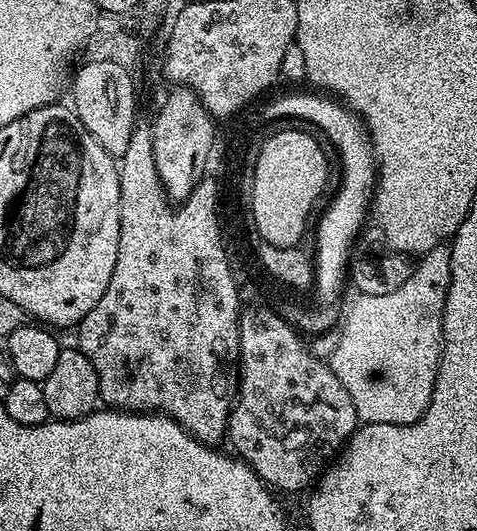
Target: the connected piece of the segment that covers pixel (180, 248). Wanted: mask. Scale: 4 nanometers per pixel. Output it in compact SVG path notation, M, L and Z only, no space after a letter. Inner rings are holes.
M135 127L132 131L132 139L128 139L128 151L124 151L120 158L120 168L118 171L118 178L120 179L120 243L116 251L116 267L112 267L112 279L108 279L108 291L104 291L104 295L100 295L100 303L96 303L96 307L92 307L92 311L88 311L88 315L84 315L84 319L78 322L76 332L78 332L78 341L76 341L77 348L81 349L88 360L92 363L92 367L96 367L96 375L98 376L98 392L100 394L100 401L103 406L125 411L127 413L161 413L173 419L176 423L180 423L190 432L190 434L201 441L203 445L211 447L219 444L218 440L225 438L228 433L228 422L230 420L230 410L234 408L234 398L238 387L238 319L240 316L240 298L237 293L236 284L232 281L232 274L226 270L226 262L223 261L222 251L219 248L218 233L214 224L214 187L209 185L206 179L203 179L186 196L185 201L172 203L167 197L164 187L160 183L160 175L156 171L156 163L152 155L152 139L150 138L149 128Z

